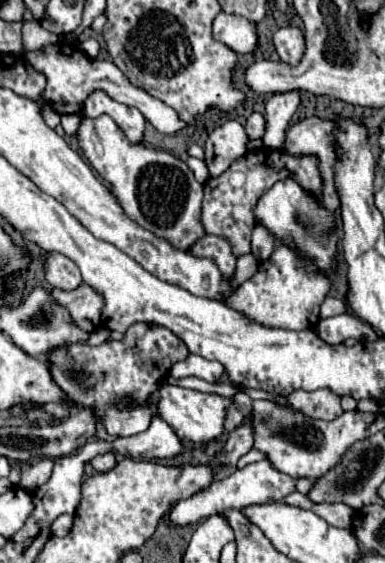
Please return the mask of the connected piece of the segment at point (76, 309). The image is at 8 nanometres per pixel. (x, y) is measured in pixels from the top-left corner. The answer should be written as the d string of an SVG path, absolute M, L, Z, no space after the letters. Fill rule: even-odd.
M81 283L73 291L53 289L53 297L71 309L71 317L75 317L75 323L85 331L95 331L101 325L101 311L105 305L105 299L99 291L95 291L91 285Z

